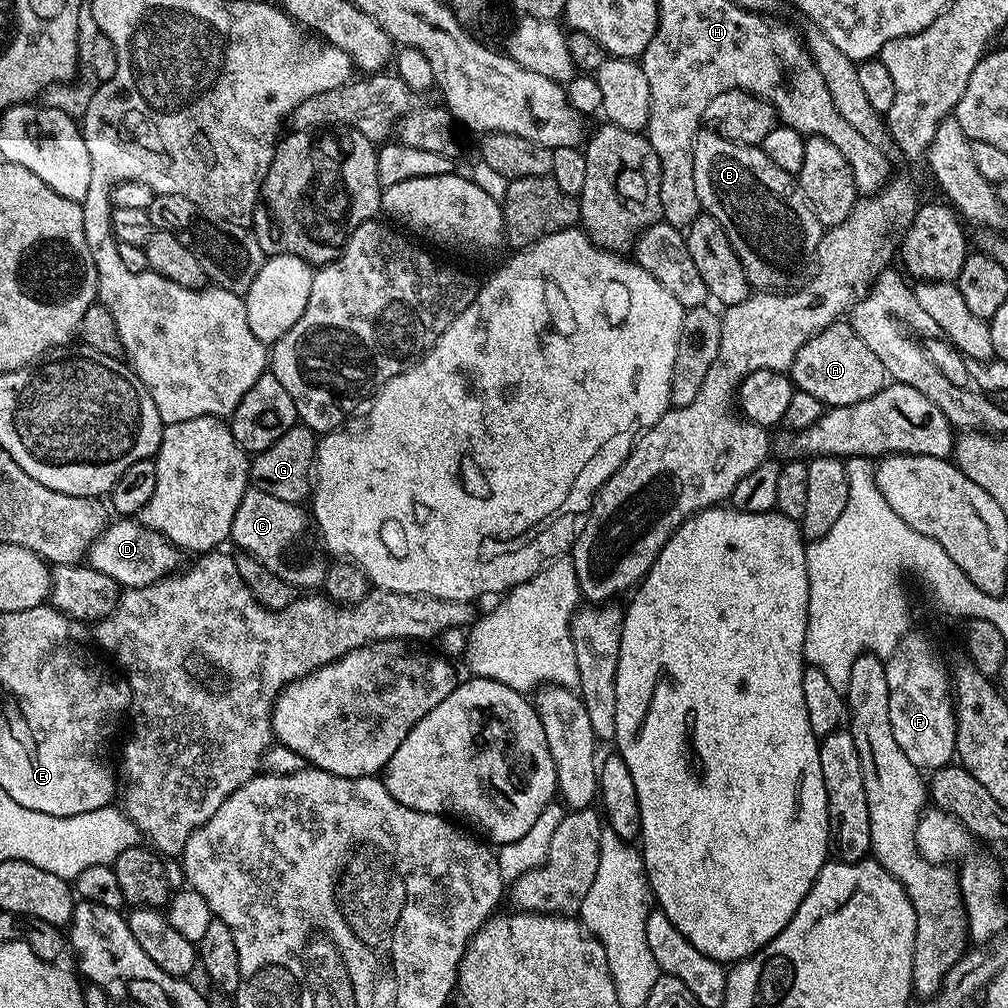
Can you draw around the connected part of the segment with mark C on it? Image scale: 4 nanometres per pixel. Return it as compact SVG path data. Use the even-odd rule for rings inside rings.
M255 486L249 487L245 492L242 502L238 502L238 510L234 514L232 523L231 543L236 543L240 547L241 553L247 554L260 560L278 574L286 582L295 584L300 590L316 590L323 585L325 565L320 564L300 564L295 568L292 564L284 561L284 555L288 552L288 547L310 528L310 516L307 511L303 512L300 504L282 502L282 498L274 498L274 494L266 494L262 489Z

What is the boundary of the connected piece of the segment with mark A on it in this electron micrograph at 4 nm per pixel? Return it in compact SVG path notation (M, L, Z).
M837 322L800 347L790 369L790 379L797 389L814 394L828 408L836 408L862 402L881 392L886 383L886 373L882 362L862 342L862 338L858 338L851 323Z

